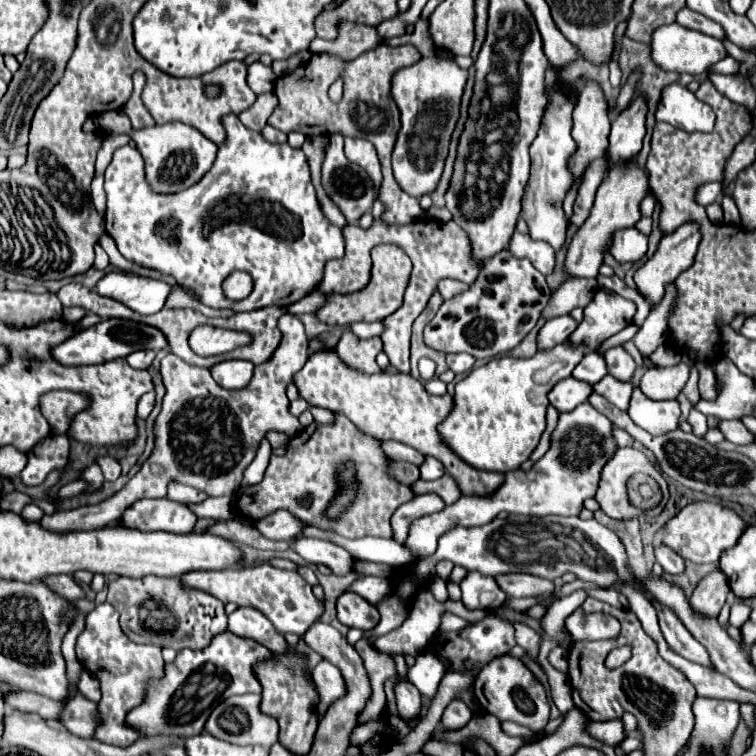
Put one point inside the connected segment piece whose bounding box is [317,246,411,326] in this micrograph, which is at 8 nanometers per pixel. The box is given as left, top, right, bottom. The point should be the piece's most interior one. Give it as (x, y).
(391, 266)

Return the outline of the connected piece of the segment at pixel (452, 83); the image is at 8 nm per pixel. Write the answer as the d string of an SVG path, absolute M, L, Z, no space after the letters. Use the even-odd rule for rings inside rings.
M439 56L421 58L411 66L399 68L391 78L391 96L401 112L401 128L391 156L393 176L409 196L419 198L421 194L429 194L439 182L449 136L459 118L459 100L465 82L467 70Z

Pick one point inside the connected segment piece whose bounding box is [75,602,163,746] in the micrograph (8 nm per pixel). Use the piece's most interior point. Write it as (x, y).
(122, 666)

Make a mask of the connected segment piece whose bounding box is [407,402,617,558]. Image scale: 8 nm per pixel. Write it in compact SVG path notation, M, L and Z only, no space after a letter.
M589 402L579 404L573 412L561 414L553 432L551 448L533 464L531 470L511 470L505 474L503 484L491 496L467 496L463 494L455 504L445 506L441 512L423 516L411 524L407 546L417 558L429 556L437 550L437 540L453 526L481 526L491 522L497 514L523 514L523 516L579 516L583 500L595 496L595 484L599 482L599 468L607 462L607 456L617 448L611 438L613 424L607 416L597 412Z

